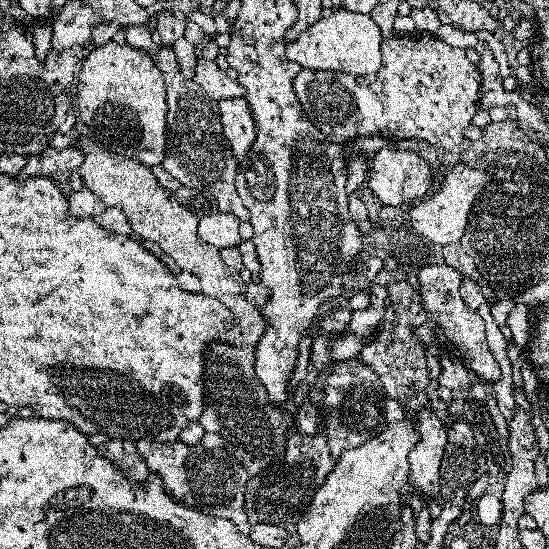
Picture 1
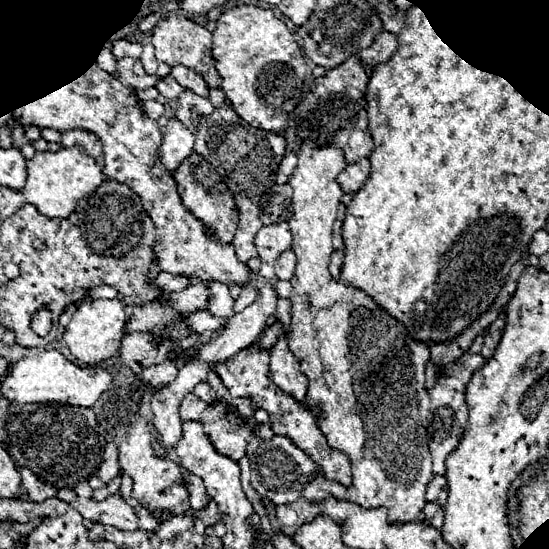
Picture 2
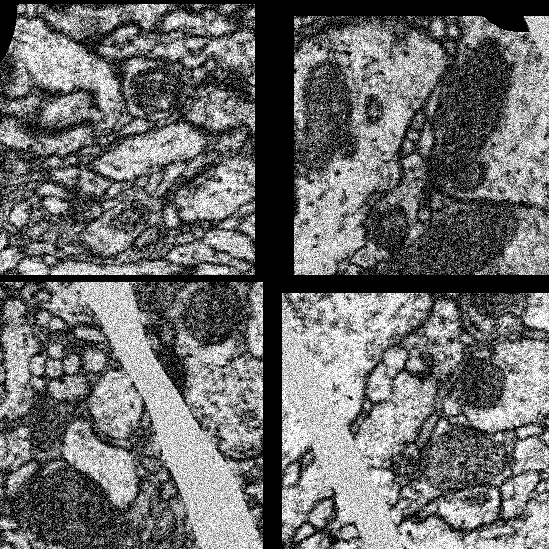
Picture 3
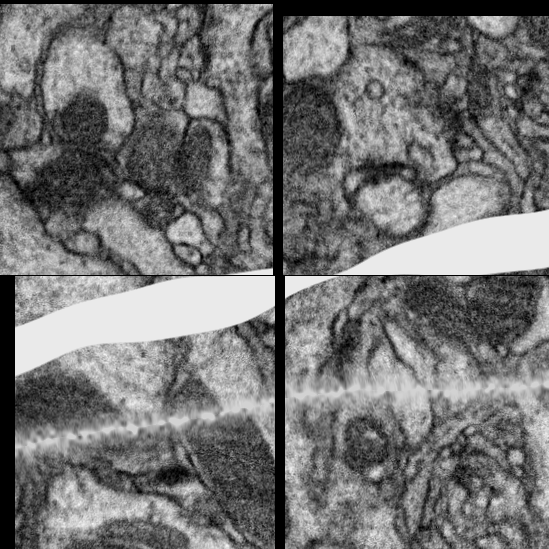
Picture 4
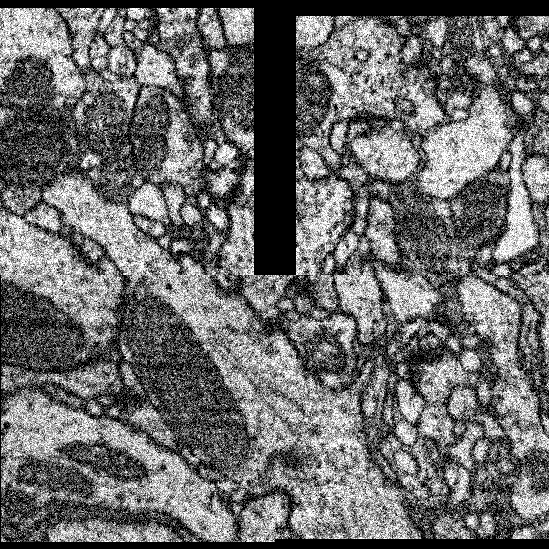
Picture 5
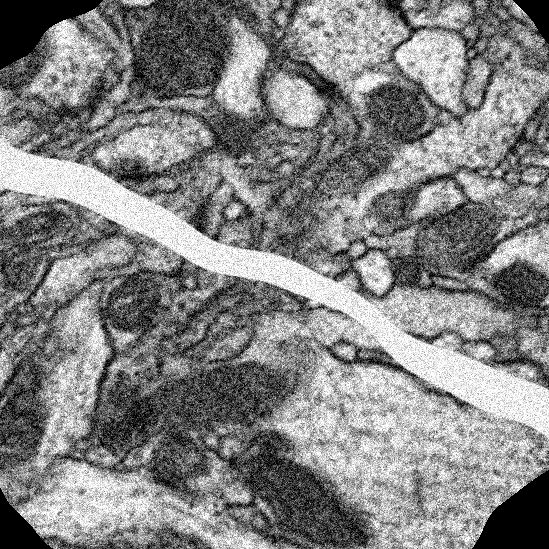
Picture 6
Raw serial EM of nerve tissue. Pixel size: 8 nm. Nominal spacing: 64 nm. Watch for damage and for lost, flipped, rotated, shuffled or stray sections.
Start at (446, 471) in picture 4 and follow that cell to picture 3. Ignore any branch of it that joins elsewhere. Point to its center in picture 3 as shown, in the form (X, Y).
(126, 158)

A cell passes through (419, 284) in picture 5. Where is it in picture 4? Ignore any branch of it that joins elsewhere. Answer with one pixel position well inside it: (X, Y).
(409, 348)

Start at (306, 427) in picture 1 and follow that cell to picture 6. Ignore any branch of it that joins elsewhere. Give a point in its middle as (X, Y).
(179, 341)

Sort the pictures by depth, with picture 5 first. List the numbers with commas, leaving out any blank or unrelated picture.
5, 4, 2, 3, 6, 1

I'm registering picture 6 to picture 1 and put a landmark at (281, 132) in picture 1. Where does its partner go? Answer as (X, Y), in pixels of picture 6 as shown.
(409, 165)

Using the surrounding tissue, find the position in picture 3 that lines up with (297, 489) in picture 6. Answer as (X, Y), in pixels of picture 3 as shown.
(464, 134)

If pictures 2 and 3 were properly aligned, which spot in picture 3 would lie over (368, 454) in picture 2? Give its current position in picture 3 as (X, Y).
(116, 12)

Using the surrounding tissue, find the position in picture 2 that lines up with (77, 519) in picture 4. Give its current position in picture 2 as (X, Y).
(544, 331)

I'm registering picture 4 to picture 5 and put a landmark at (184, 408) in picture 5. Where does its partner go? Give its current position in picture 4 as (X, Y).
(230, 484)

